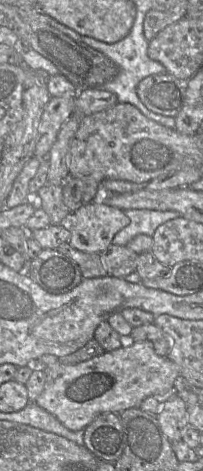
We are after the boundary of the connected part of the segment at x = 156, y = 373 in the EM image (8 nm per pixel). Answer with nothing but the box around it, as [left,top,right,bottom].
[35,338,182,431]

